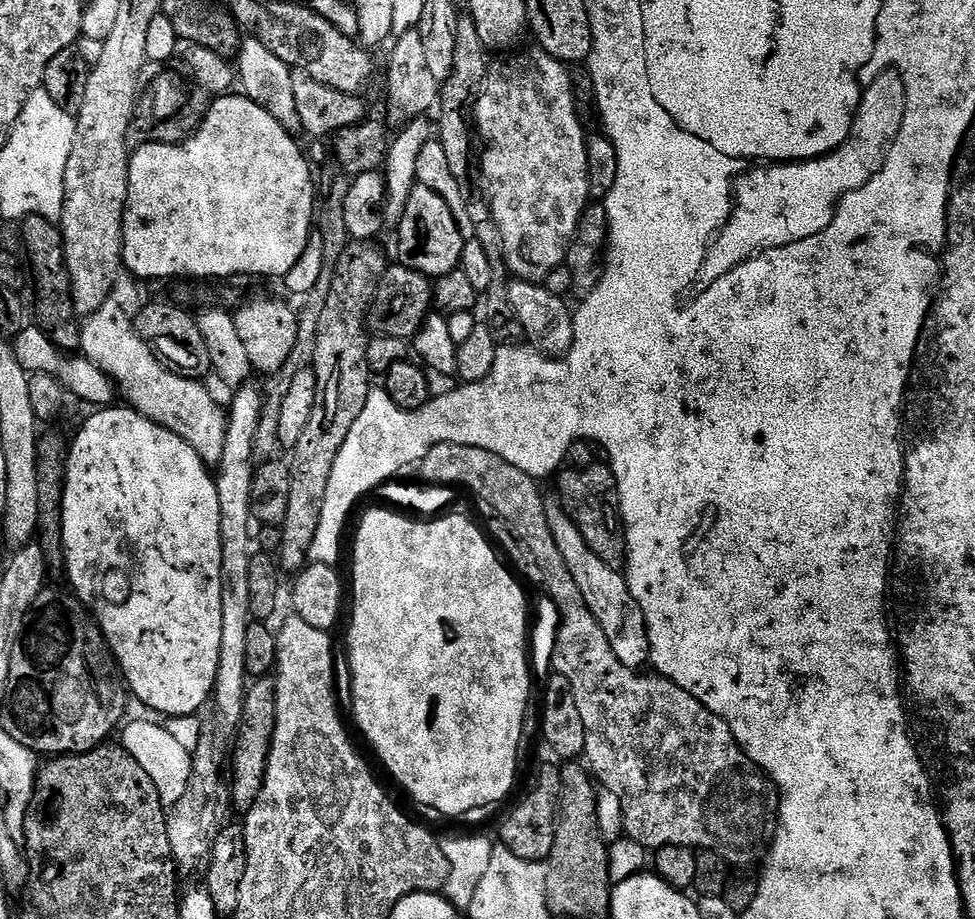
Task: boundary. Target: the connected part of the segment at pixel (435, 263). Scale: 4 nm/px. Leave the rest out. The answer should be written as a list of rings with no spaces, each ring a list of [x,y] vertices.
[[[421,184],[413,186],[396,229],[399,263],[405,264],[410,270],[418,270],[418,274],[435,278],[461,267],[466,238],[454,214],[450,214],[450,206],[446,206],[446,201],[438,198],[434,190],[426,190],[426,186]]]

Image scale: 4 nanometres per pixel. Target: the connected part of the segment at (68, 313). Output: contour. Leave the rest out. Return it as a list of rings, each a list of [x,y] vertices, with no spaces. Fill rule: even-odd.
[[[27,216],[22,221],[24,228],[24,248],[28,251],[26,264],[30,269],[30,280],[36,283],[36,320],[57,348],[65,354],[72,354],[80,346],[81,321],[76,314],[72,301],[72,283],[66,266],[66,250],[64,249],[64,234],[57,221],[47,220],[41,216]]]

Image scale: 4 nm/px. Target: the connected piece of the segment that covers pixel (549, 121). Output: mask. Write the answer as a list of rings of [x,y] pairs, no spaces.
[[[532,46],[529,52],[513,51],[503,58],[496,58],[489,63],[488,76],[480,88],[480,96],[476,99],[474,105],[474,128],[482,139],[488,143],[488,149],[484,152],[484,176],[488,179],[488,192],[492,195],[492,205],[490,211],[492,221],[496,224],[498,234],[502,238],[504,247],[504,259],[506,268],[513,272],[516,280],[526,280],[529,282],[547,281],[547,276],[555,270],[556,267],[563,265],[568,259],[568,246],[572,243],[576,227],[580,225],[580,219],[585,208],[590,203],[590,193],[588,190],[588,142],[586,131],[580,125],[580,120],[576,117],[576,96],[572,93],[572,76],[569,65],[563,64],[558,58],[546,54],[538,46]]]

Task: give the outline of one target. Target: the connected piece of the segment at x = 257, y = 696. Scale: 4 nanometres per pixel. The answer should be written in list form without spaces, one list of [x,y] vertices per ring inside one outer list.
[[[271,675],[261,676],[253,679],[247,685],[247,692],[244,695],[244,705],[242,706],[242,716],[240,726],[235,732],[234,742],[236,745],[232,748],[232,780],[230,776],[230,804],[240,811],[240,814],[246,814],[254,806],[258,794],[264,785],[266,778],[266,766],[270,758],[272,749],[272,739],[274,738],[274,726],[276,725],[276,681]]]

